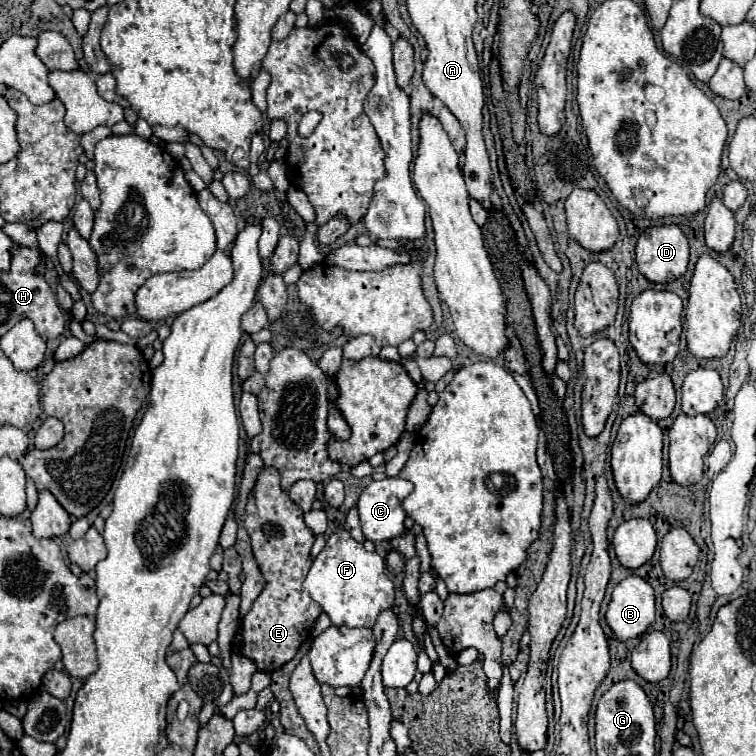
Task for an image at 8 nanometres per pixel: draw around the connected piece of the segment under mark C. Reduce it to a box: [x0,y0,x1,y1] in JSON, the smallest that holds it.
[356,477,412,541]

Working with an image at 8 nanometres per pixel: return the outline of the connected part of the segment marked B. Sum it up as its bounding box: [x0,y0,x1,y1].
[606,575,654,641]

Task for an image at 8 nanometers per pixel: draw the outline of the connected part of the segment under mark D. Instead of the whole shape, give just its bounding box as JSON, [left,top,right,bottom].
[636,225,688,283]

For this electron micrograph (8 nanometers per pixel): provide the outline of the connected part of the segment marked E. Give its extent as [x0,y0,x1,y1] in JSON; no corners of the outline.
[234,469,322,673]

